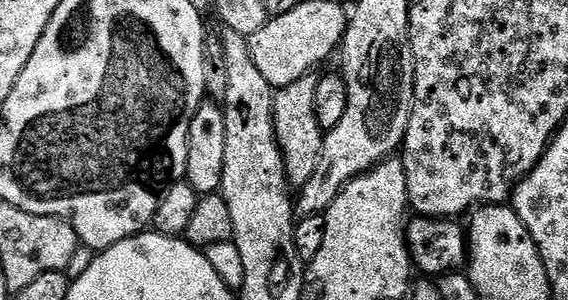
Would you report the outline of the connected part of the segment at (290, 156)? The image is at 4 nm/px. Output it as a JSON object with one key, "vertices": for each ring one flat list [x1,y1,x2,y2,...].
{"vertices":[[308,74,297,78,297,82,289,82,289,86,274,89,273,92,273,126,279,150,283,155,283,165,287,168,287,179,292,189,298,190,313,178,313,170,317,170,317,162,321,158,323,137,321,125,317,122,317,110,313,110,313,102,317,99,317,82,319,76]]}

